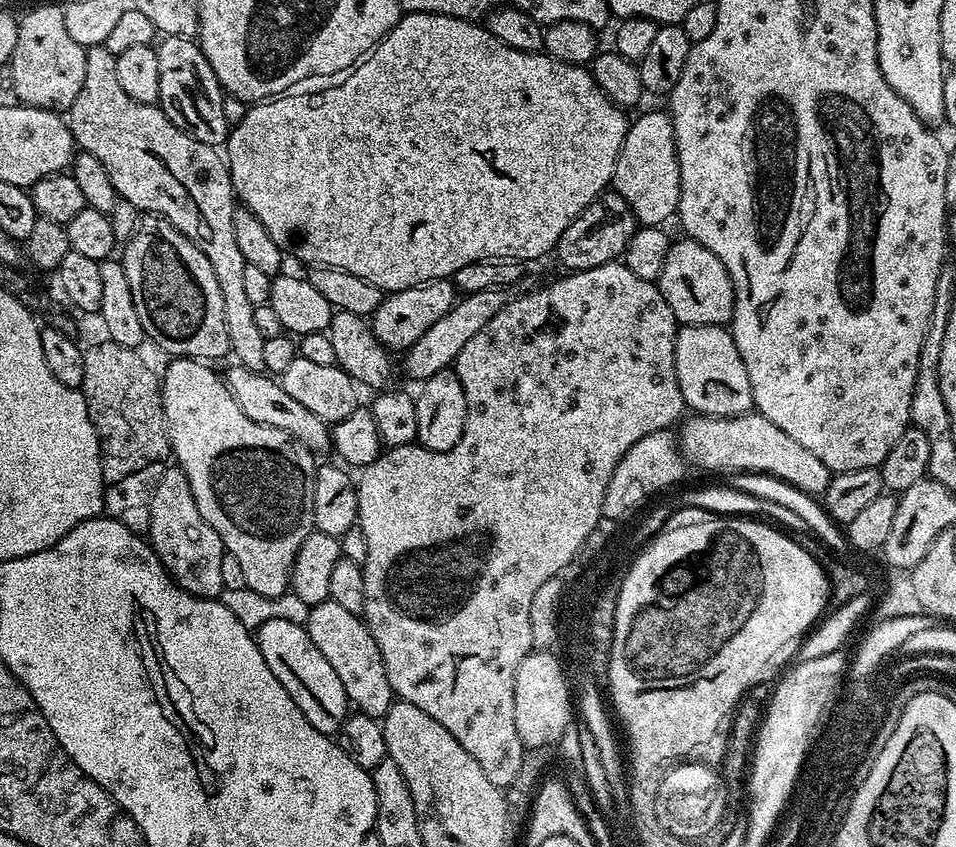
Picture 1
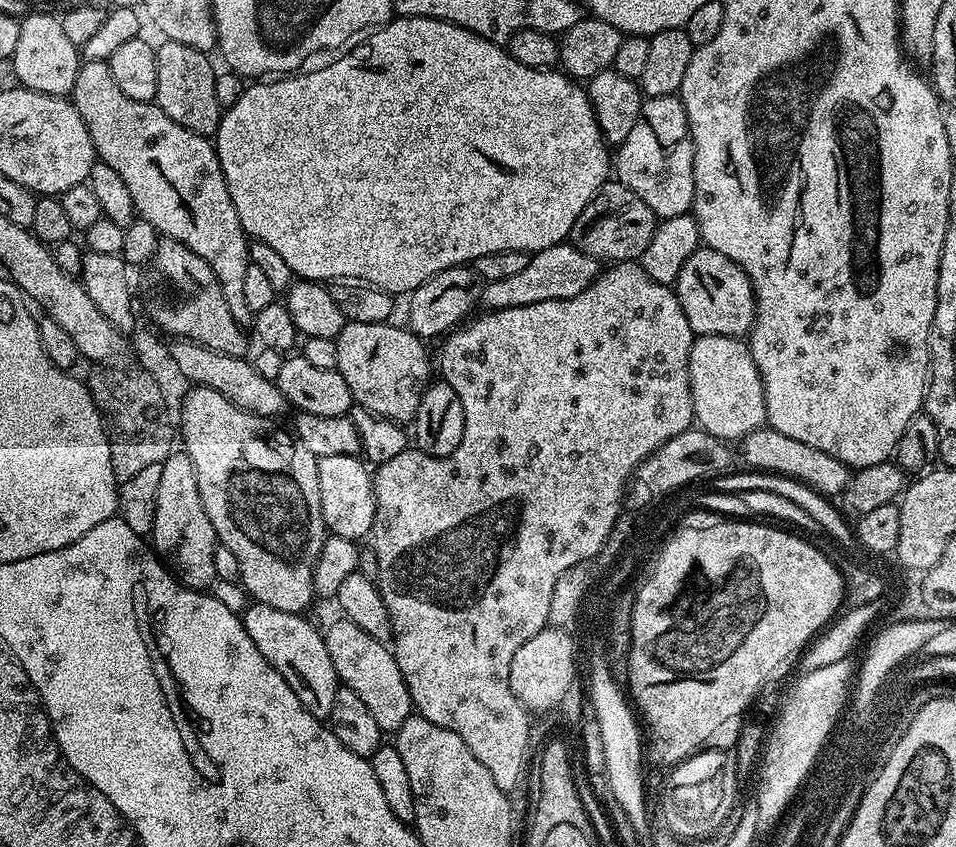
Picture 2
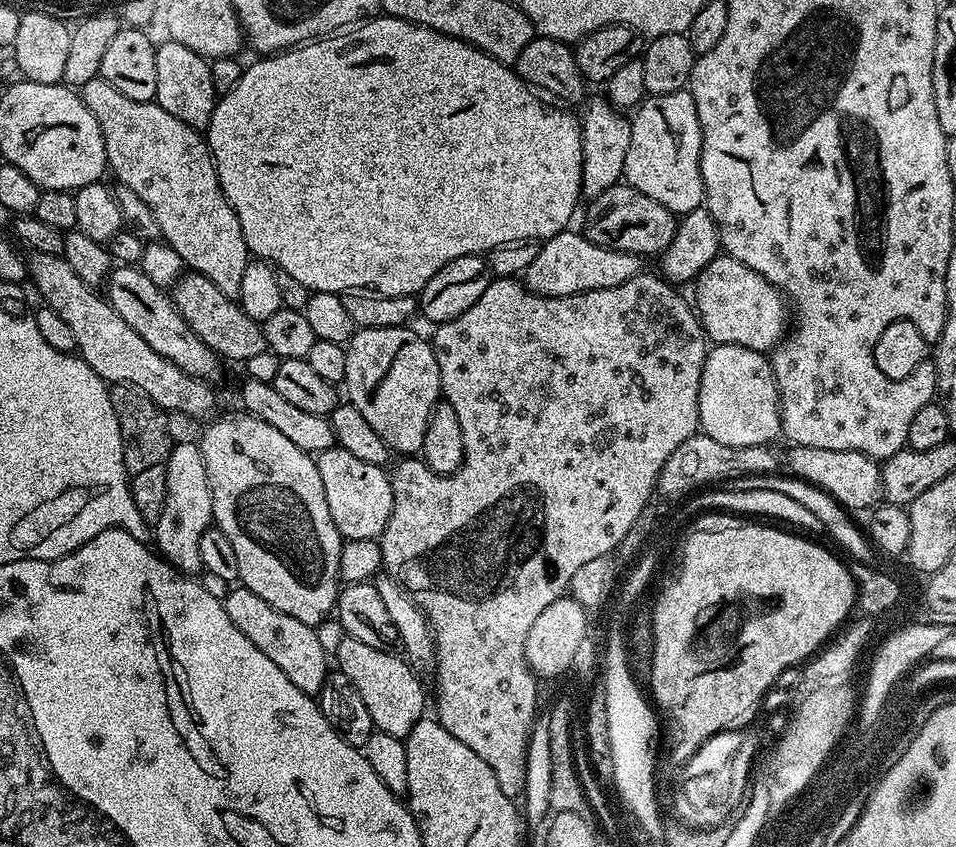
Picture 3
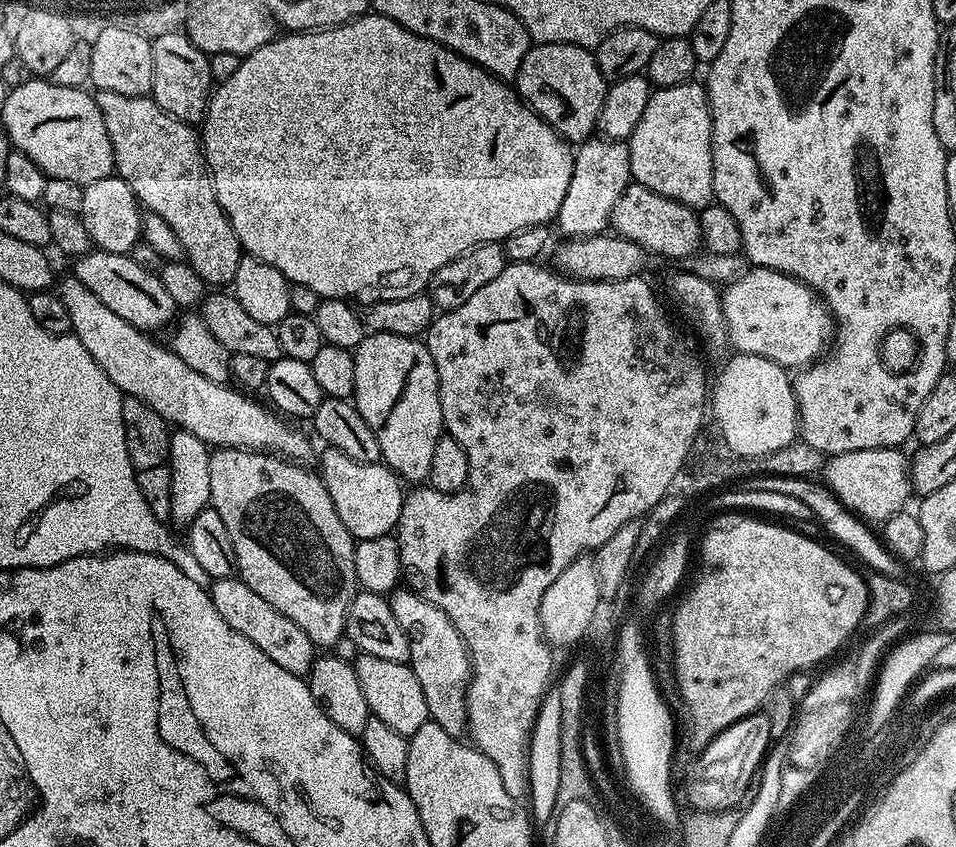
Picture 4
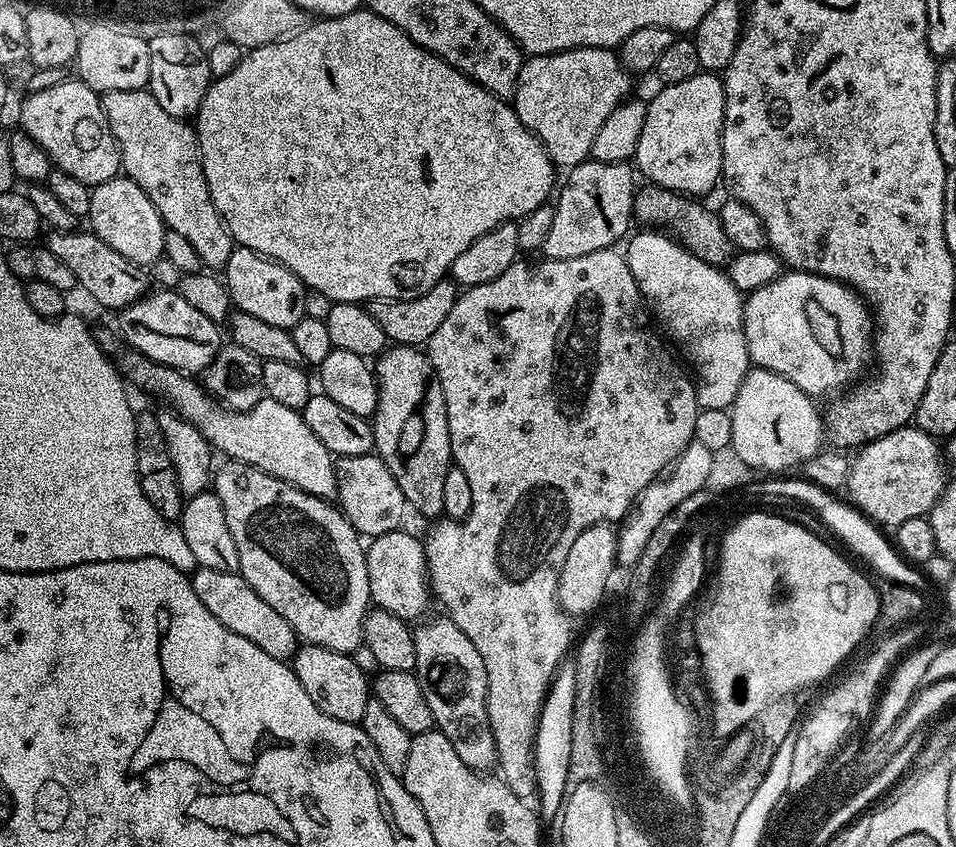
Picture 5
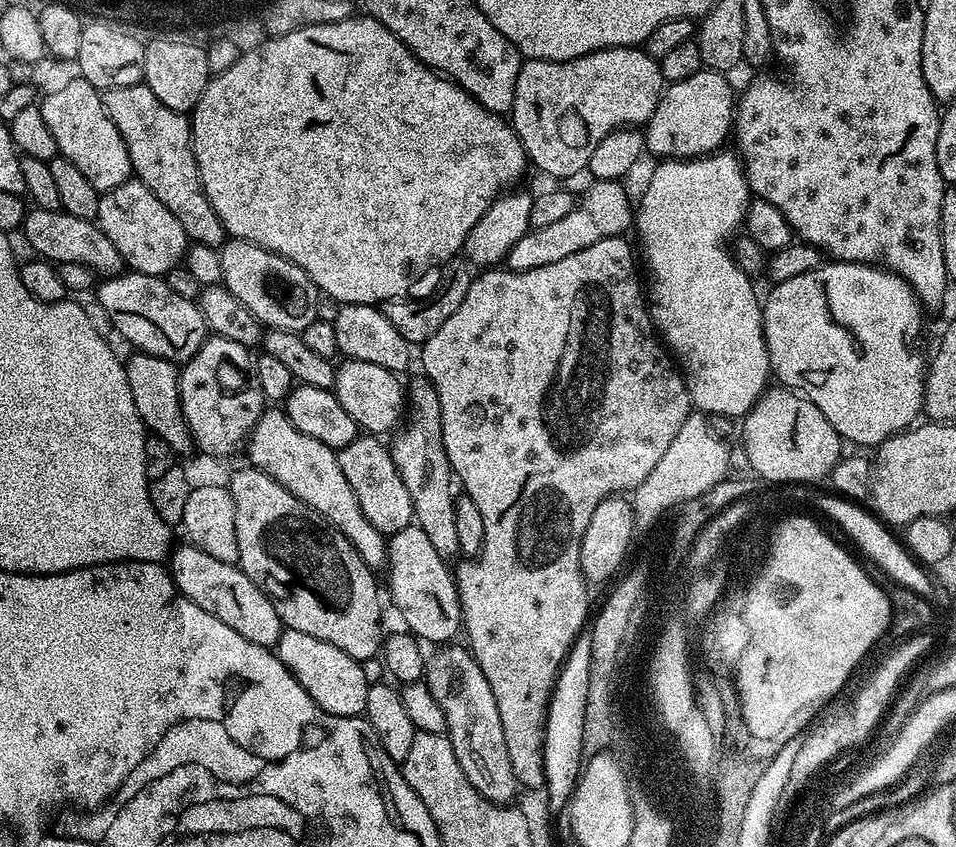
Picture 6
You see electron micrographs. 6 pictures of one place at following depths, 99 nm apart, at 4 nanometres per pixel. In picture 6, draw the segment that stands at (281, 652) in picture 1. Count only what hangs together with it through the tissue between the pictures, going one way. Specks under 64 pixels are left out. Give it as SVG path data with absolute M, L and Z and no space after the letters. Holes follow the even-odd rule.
M181 542L172 549L170 571L176 589L190 598L194 606L202 606L206 614L214 614L214 618L226 622L230 630L238 630L246 642L275 649L282 625L272 605L272 597L267 596L239 566L218 562L218 558L210 558L206 550Z

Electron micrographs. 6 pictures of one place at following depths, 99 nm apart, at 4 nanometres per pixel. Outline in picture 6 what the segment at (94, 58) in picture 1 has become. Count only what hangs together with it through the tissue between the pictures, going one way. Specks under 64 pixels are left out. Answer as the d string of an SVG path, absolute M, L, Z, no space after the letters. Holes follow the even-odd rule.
M141 82L134 86L105 88L102 92L104 109L108 117L118 126L122 142L130 154L135 179L140 180L151 190L154 198L182 222L189 241L220 248L225 243L226 233L214 206L204 193L202 178L198 174L198 162L192 149L192 126L189 117L183 112L170 110L154 98L154 90Z

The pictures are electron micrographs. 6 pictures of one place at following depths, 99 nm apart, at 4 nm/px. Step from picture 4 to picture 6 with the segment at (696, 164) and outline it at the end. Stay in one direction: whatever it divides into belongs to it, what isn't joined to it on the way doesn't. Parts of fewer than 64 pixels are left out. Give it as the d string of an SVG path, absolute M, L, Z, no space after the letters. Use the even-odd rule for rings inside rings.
M702 70L698 74L690 74L690 78L682 78L682 82L674 82L665 87L663 94L660 96L658 106L654 110L654 114L650 117L644 132L644 142L649 153L653 152L656 158L667 158L669 160L695 160L697 156L706 156L710 152L714 152L725 147L724 139L729 139L730 133L734 128L734 113L736 110L737 97L732 96L732 84L728 81L729 77L723 72L709 72Z

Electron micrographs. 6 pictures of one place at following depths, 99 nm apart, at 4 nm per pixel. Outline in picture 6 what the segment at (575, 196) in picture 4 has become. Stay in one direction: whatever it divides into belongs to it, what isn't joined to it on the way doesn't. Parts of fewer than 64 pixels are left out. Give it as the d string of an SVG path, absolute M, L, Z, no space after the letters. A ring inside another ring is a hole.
M592 180L584 193L579 193L576 205L562 218L562 222L553 222L551 226L542 226L529 230L508 252L507 267L513 272L534 270L538 266L550 266L550 262L558 262L562 258L570 258L570 254L578 254L578 250L586 250L586 246L594 246L594 242L602 242L602 238L624 236L634 224L634 204L628 201L628 192L618 180Z

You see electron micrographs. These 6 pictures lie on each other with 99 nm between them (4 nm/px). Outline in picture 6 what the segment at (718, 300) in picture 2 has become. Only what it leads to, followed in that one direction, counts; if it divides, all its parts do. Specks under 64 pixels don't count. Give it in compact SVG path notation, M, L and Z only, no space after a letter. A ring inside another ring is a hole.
M838 260L825 263L823 266L798 274L798 278L790 278L781 284L772 284L769 287L768 297L762 300L764 313L764 341L768 351L768 367L771 375L776 376L783 387L799 392L826 417L826 422L834 426L834 430L841 441L852 444L861 444L869 450L875 449L883 440L889 440L917 423L924 406L924 377L926 375L926 360L920 357L916 349L916 339L920 336L920 311L922 305L916 299L916 291L913 290L902 277L894 275L887 268L878 268L874 264L852 264L848 260Z

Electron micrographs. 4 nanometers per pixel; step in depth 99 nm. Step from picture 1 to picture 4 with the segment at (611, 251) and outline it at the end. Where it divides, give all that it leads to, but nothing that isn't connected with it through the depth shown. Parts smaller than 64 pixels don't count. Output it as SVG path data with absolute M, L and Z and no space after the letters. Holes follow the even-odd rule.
M635 182L629 184L622 198L618 198L618 202L614 204L610 228L617 237L628 239L649 253L657 252L660 256L669 256L672 260L690 255L702 244L700 217L693 209L682 202L674 202L670 198L654 194L654 190Z

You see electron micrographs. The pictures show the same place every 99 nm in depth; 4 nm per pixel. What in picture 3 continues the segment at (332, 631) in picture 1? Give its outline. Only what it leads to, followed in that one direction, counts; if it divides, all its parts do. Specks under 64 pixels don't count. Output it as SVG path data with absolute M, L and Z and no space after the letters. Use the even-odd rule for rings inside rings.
M347 634L341 637L336 644L336 652L334 648L335 667L346 674L346 678L354 682L354 690L362 694L362 702L366 702L366 710L370 710L373 729L404 740L425 715L424 688L416 677L419 676L417 669L396 652L377 650L375 646L358 642L358 638Z

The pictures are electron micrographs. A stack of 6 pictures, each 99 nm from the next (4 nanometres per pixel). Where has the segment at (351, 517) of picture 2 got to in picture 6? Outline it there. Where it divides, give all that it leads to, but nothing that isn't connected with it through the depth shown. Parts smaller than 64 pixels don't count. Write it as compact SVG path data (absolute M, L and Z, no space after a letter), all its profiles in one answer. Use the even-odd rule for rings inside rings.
M372 434L357 435L354 442L338 449L336 457L346 482L350 482L350 490L354 490L354 498L358 500L362 514L366 516L366 522L370 522L374 530L387 538L413 523L414 517L410 494L402 482L402 474L398 474L398 466L394 466L389 445L380 440L383 439Z

